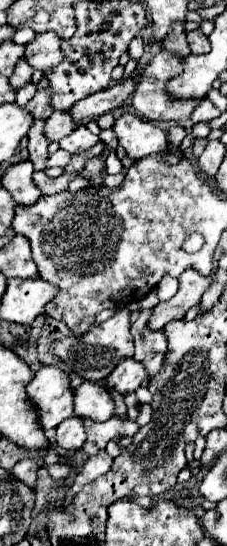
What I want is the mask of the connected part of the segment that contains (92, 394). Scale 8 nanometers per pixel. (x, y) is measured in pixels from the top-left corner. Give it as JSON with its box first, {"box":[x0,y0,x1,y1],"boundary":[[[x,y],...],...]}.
{"box":[74,382,114,422],"boundary":[[[84,382],[74,390],[74,410],[80,418],[106,422],[114,416],[114,400],[100,382]]]}

